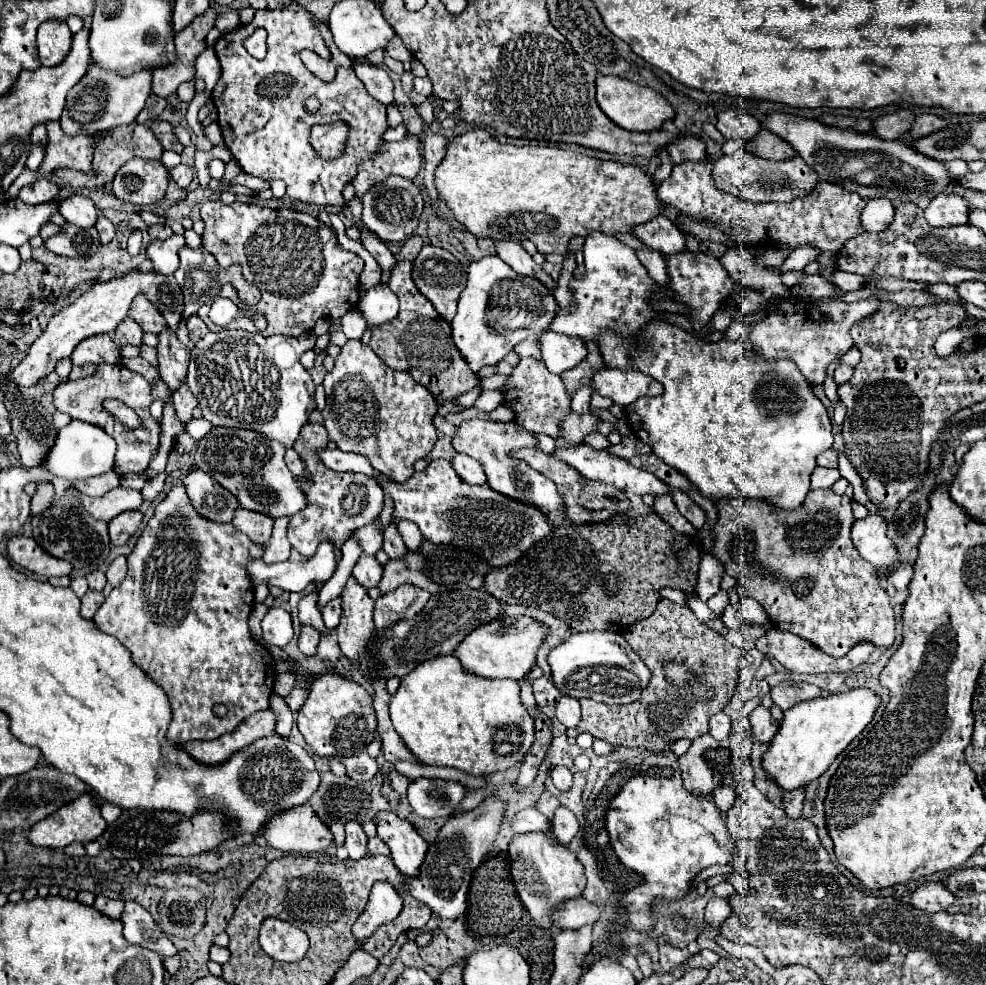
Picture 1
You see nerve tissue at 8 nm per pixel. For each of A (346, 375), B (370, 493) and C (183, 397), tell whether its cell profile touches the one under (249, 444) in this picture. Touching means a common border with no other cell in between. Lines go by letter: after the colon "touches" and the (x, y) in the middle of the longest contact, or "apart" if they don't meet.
A: apart
B: touches (304, 494)
C: apart

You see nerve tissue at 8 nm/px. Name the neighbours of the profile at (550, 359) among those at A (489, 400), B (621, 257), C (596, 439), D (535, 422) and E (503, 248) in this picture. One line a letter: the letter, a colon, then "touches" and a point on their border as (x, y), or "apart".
A: apart
B: touches (566, 334)
C: apart
D: touches (548, 369)
E: apart

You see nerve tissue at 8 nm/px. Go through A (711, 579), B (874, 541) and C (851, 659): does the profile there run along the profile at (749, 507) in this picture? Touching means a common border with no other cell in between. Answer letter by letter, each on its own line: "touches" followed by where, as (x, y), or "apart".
A: touches (718, 560)
B: touches (857, 548)
C: touches (817, 646)

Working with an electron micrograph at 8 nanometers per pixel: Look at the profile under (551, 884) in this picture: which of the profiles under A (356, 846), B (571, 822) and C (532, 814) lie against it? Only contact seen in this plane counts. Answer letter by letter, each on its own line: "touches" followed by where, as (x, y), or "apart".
A: apart
B: touches (563, 844)
C: touches (528, 832)

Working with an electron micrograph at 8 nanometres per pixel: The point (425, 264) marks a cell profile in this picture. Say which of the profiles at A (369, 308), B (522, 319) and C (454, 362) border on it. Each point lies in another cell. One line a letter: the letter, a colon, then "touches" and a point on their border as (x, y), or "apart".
A: apart
B: touches (460, 293)
C: touches (426, 297)

